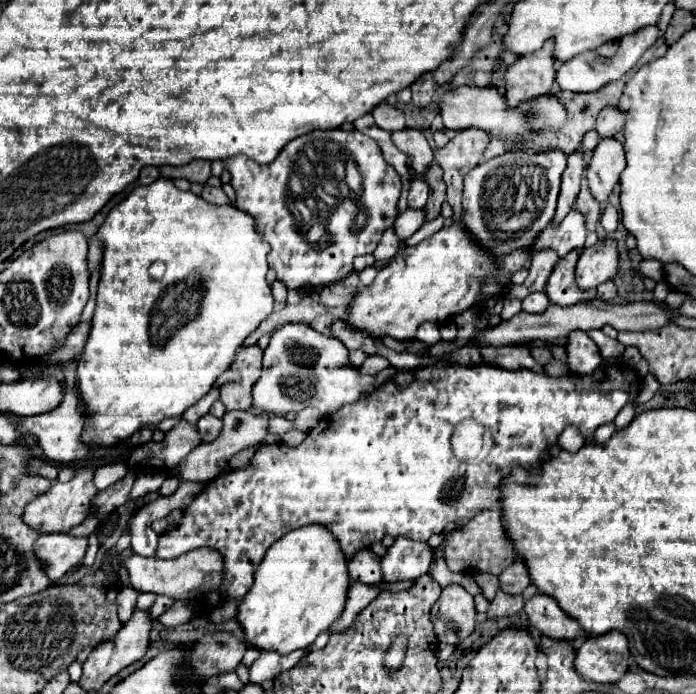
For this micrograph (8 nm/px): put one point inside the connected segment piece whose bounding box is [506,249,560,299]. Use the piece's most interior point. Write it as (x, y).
(541, 266)

